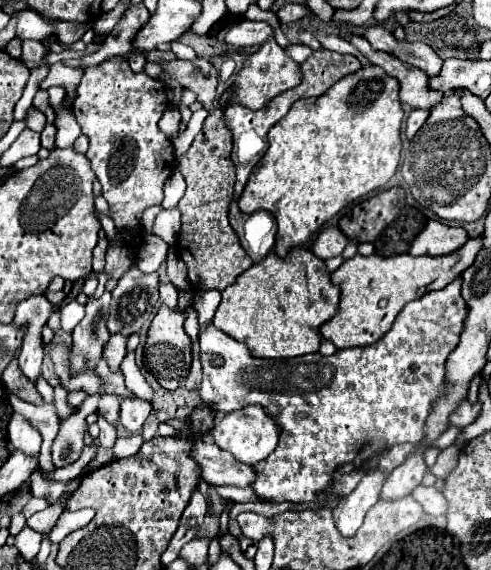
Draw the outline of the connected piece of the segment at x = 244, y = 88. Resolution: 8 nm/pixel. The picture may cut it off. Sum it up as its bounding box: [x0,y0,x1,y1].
[228,39,302,109]

